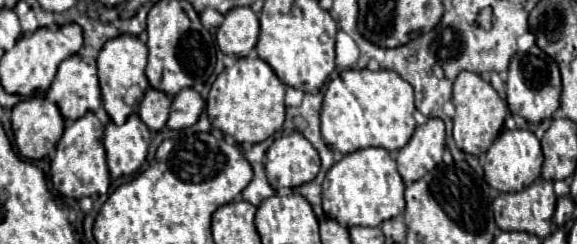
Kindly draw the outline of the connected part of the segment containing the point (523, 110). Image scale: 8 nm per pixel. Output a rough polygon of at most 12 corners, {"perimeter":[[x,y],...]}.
{"perimeter":[[538,46],[508,68],[508,106],[532,124],[560,106],[560,72]]}

